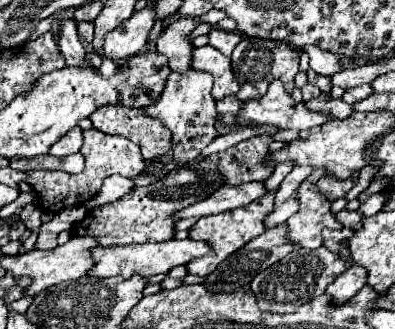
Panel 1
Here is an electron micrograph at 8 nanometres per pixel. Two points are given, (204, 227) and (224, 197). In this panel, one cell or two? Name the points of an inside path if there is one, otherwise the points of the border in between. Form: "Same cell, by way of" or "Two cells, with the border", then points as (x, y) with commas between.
Two cells, with the border (199, 218), (220, 214), (222, 211), (234, 210), (241, 206), (249, 205), (249, 202), (254, 202), (257, 198), (264, 197), (267, 193), (264, 182)

